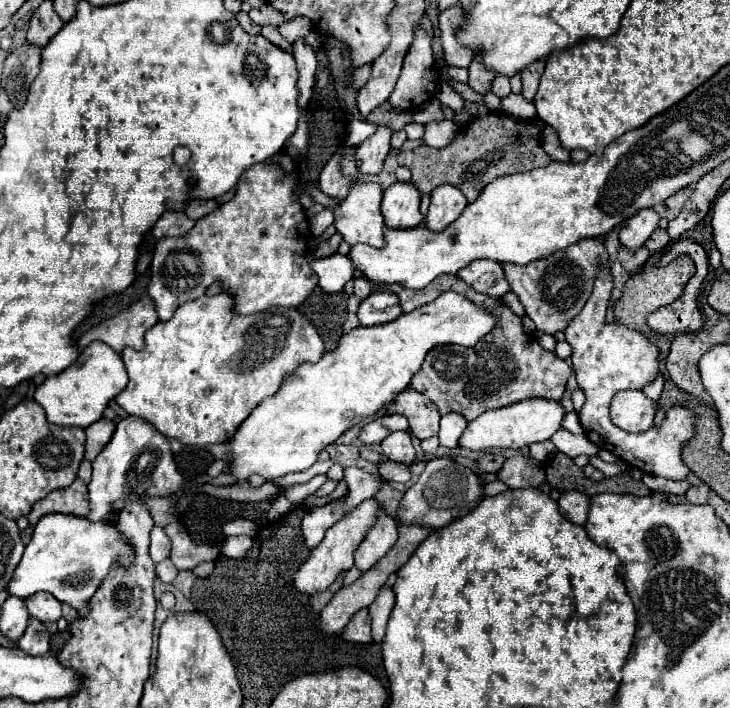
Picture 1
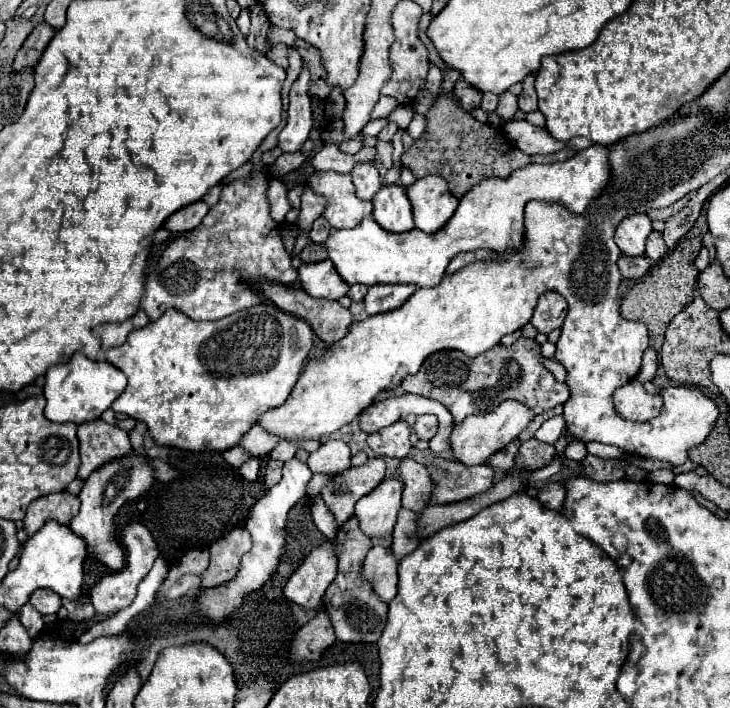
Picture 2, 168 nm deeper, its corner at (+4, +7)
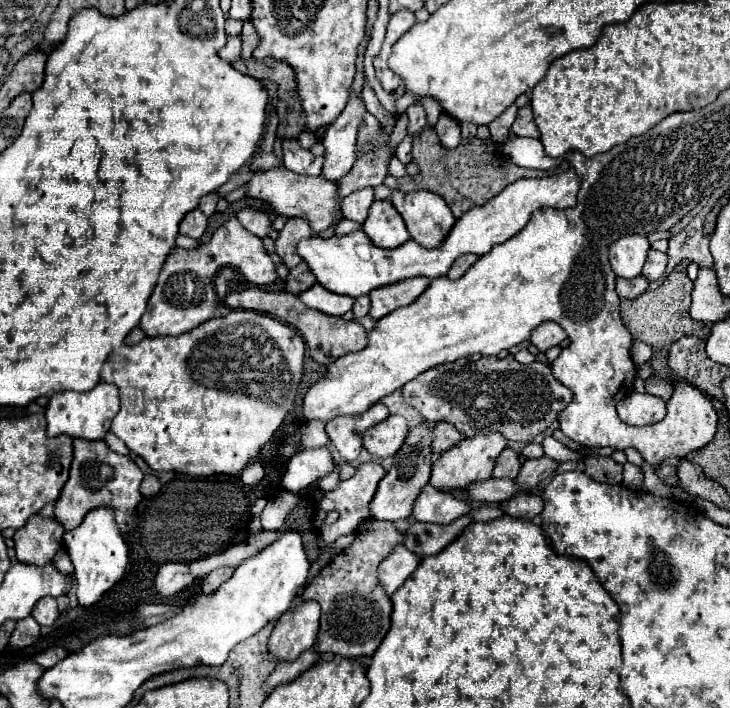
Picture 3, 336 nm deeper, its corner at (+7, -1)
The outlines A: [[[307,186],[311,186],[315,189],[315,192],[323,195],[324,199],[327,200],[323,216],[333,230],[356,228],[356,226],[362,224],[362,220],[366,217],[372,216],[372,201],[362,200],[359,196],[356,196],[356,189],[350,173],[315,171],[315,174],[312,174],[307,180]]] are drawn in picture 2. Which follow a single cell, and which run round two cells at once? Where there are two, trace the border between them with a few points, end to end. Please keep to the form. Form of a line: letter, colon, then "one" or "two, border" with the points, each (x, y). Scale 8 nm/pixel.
A: one

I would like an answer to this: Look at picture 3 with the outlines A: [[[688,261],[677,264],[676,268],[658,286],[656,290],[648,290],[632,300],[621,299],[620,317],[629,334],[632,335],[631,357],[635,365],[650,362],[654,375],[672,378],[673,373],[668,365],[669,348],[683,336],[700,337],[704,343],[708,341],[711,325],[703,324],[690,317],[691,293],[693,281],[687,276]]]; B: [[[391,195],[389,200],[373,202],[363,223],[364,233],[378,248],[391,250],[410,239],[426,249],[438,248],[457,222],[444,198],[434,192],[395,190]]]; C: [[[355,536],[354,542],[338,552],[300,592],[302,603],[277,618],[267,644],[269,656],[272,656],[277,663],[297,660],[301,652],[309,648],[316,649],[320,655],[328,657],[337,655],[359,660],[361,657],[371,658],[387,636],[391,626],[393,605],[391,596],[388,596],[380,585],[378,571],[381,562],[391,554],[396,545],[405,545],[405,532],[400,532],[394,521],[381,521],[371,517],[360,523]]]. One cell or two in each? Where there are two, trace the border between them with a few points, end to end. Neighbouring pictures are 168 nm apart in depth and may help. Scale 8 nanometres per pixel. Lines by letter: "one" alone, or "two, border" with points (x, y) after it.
A: two, border (633, 341), (644, 341), (651, 347), (652, 354), (649, 360)
B: two, border (389, 198), (403, 220), (410, 238)
C: two, border (302, 601), (312, 599), (319, 605), (320, 609), (317, 634), (312, 645), (313, 647)

